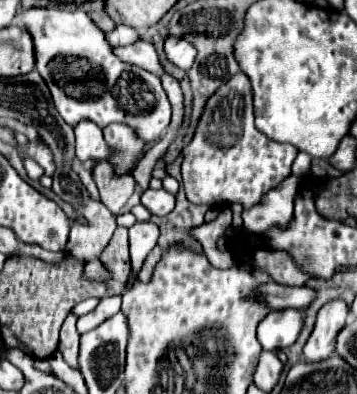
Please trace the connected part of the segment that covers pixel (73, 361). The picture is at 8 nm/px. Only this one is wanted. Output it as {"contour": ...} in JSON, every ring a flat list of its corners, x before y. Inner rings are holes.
{"contour":[[69,313,63,327,61,327,61,341,59,341,59,351,65,359,65,363,73,369,79,369,79,331,75,329,77,315]]}

